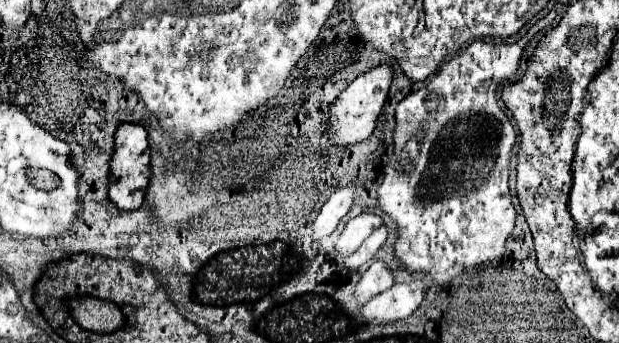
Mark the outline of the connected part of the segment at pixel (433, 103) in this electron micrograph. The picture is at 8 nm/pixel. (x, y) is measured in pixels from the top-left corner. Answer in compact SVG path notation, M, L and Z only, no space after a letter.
M531 29L523 39L519 39L517 43L507 43L507 45L505 43L491 45L491 43L483 43L483 41L473 41L469 47L465 47L453 59L443 63L433 81L429 81L421 89L409 93L397 105L397 109L395 109L395 121L397 121L397 127L395 127L395 151L391 155L391 159L389 159L383 183L379 187L379 205L399 225L399 239L395 243L395 255L401 259L403 267L407 267L409 271L427 271L427 273L433 275L433 279L437 283L449 283L449 279L453 279L465 267L473 267L473 265L479 265L483 261L491 261L491 259L497 259L497 257L503 255L505 239L511 235L511 231L515 227L515 217L517 217L515 207L511 203L511 195L509 195L509 161L511 161L511 151L513 151L513 145L517 141L517 135L515 135L515 129L513 129L509 117L505 115L503 107L498 103L497 86L500 83L509 81L517 73L523 49L525 49L525 45L529 43L529 39L535 33L537 31Z

